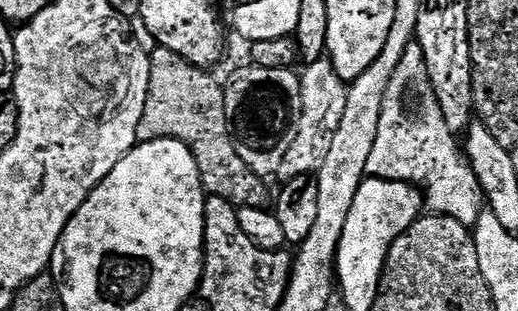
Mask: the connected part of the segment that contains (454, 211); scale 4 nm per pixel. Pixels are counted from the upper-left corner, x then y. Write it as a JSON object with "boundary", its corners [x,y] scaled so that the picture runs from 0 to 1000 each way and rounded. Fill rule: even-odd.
{"boundary":[[[801,138],[780,164],[780,190],[772,196],[764,241],[757,241],[757,267],[741,318],[741,357],[734,357],[734,421],[726,421],[726,460],[710,508],[707,563],[813,601],[820,669],[832,688],[880,698],[888,717],[913,730],[934,669],[931,592],[919,576],[886,444],[869,418],[865,395],[857,395],[849,331],[842,331],[842,305],[830,283],[817,283],[807,363],[784,354],[776,322],[805,260],[822,260],[822,206],[815,154]]]}

